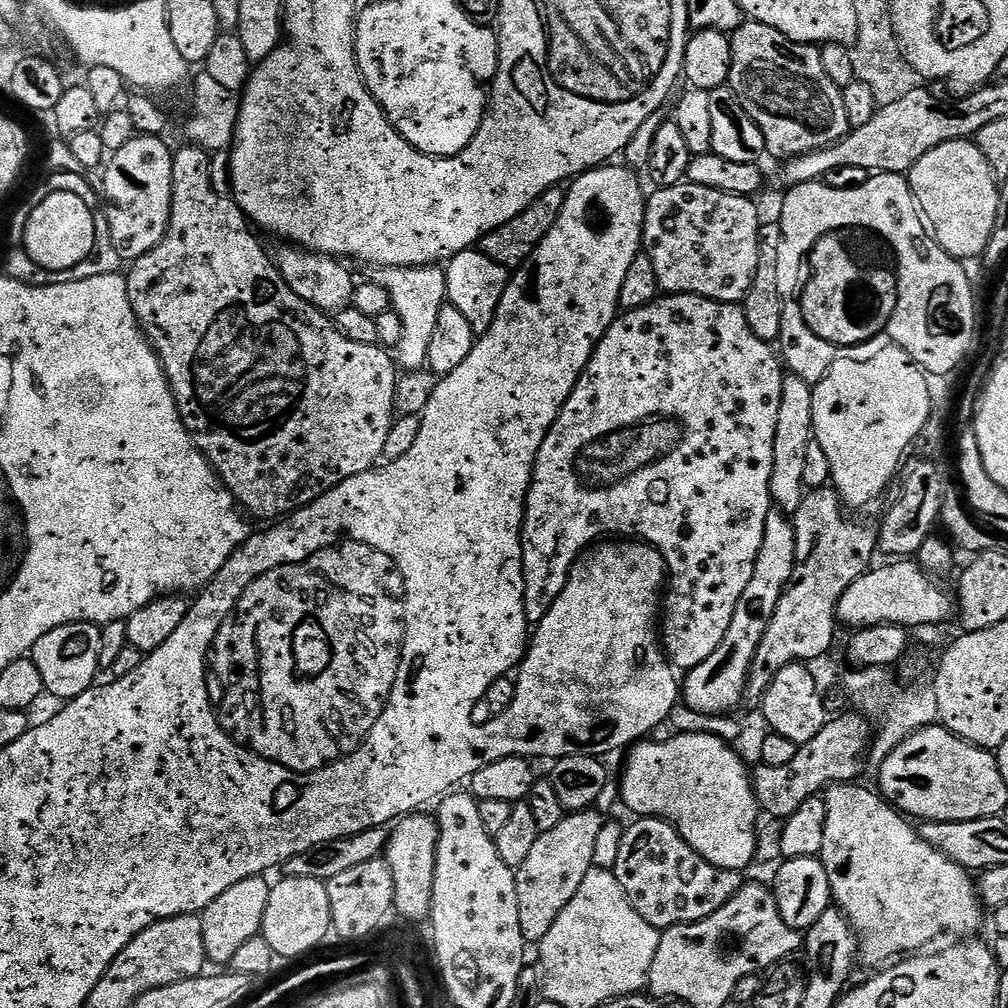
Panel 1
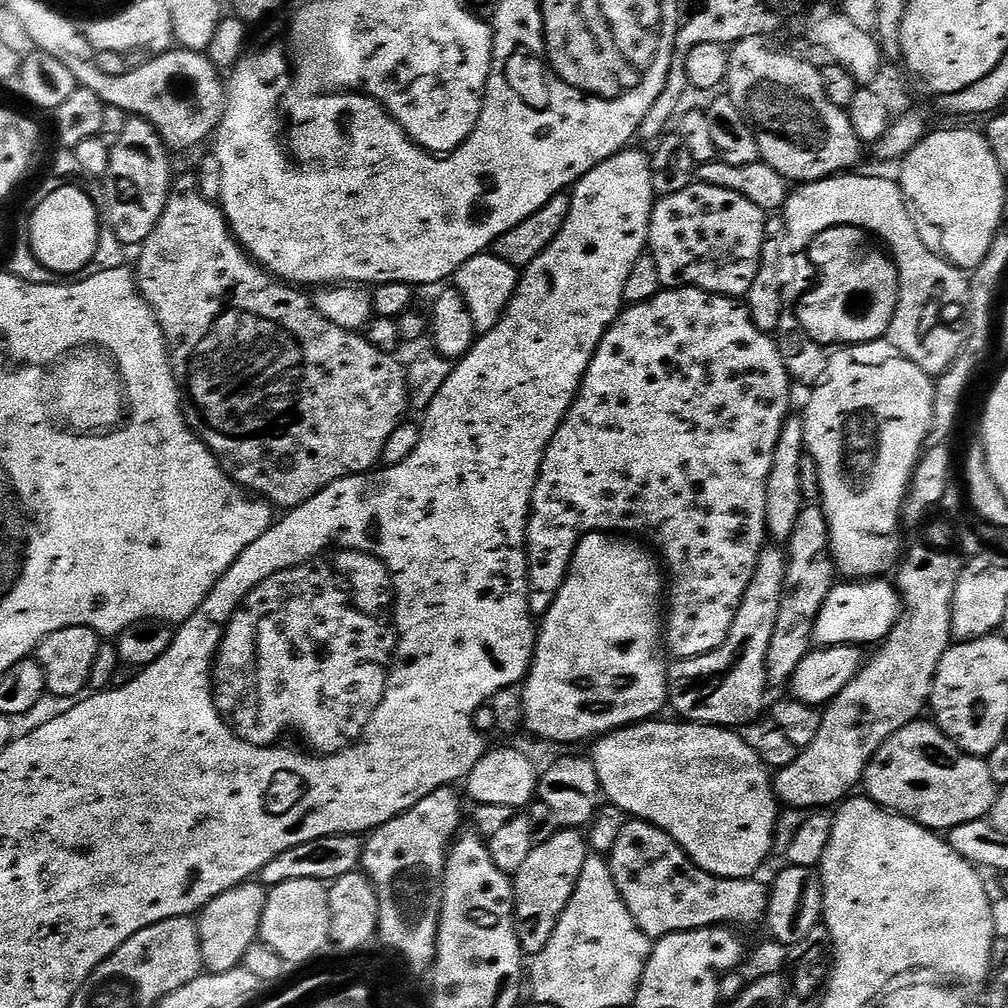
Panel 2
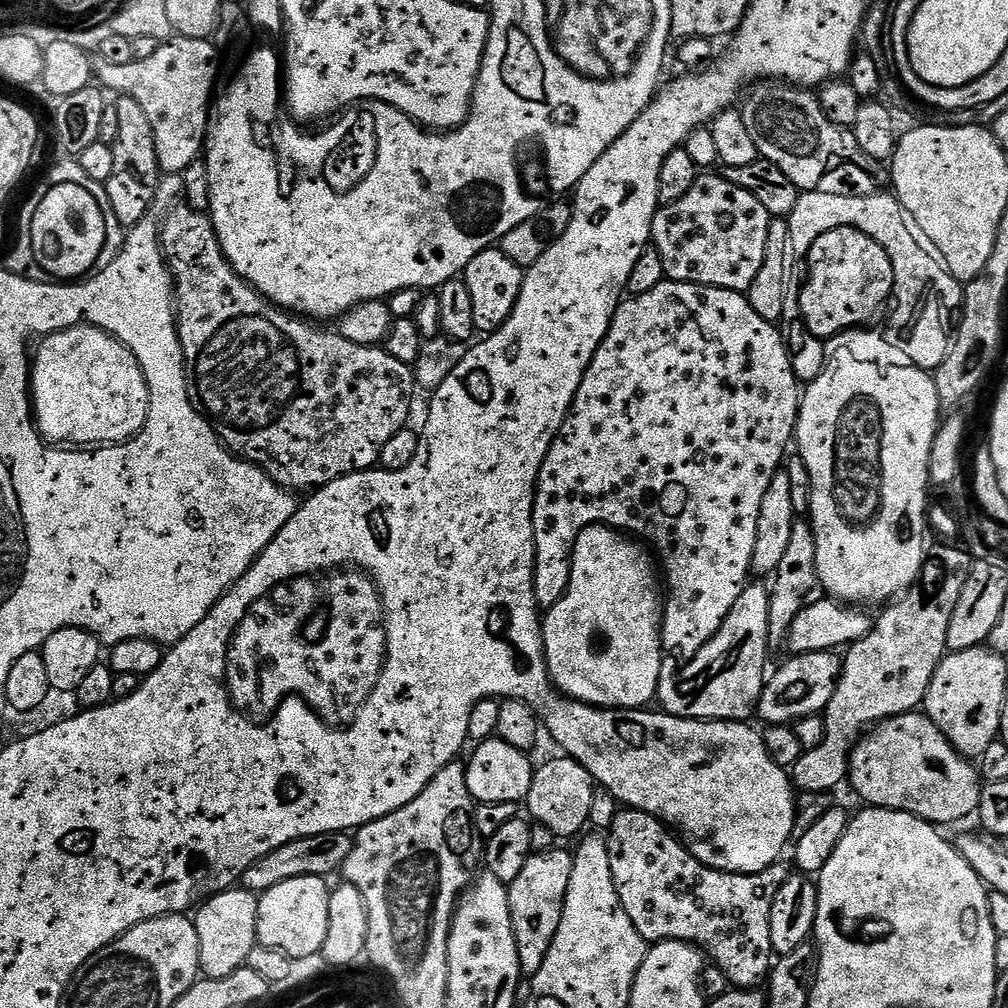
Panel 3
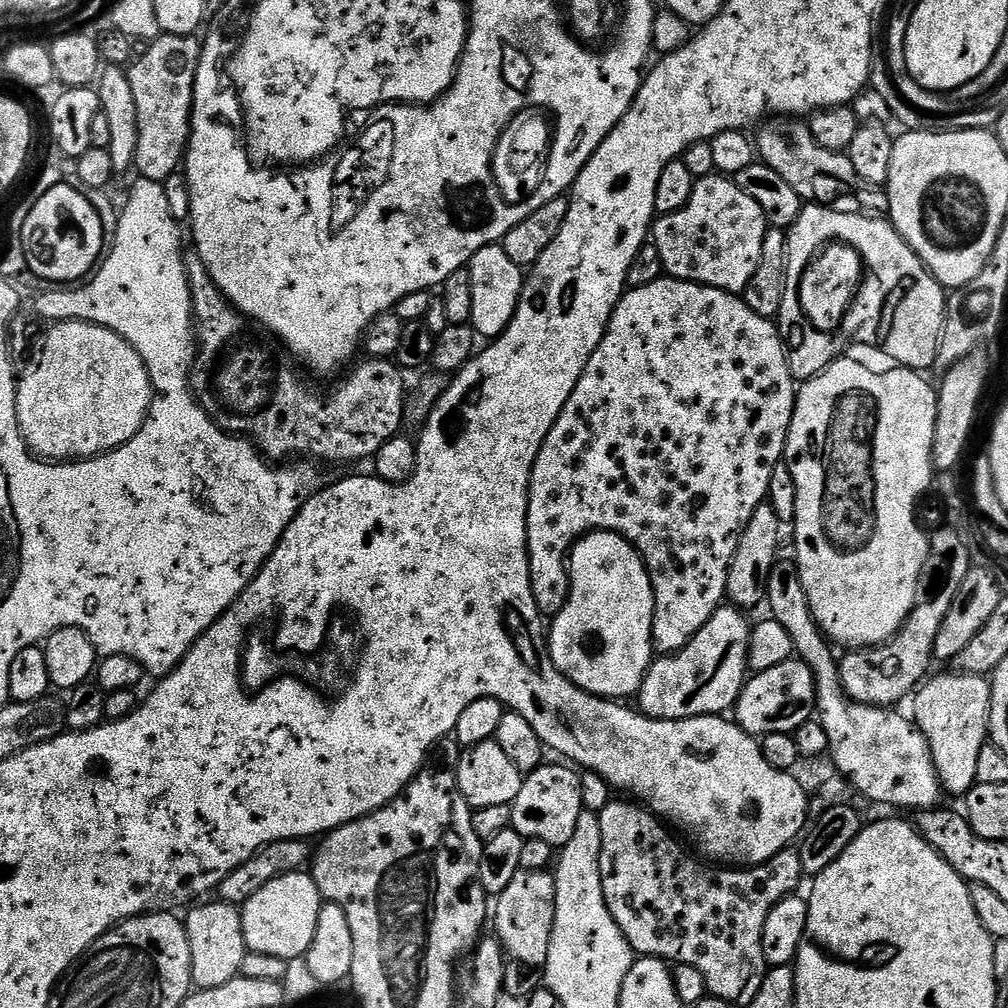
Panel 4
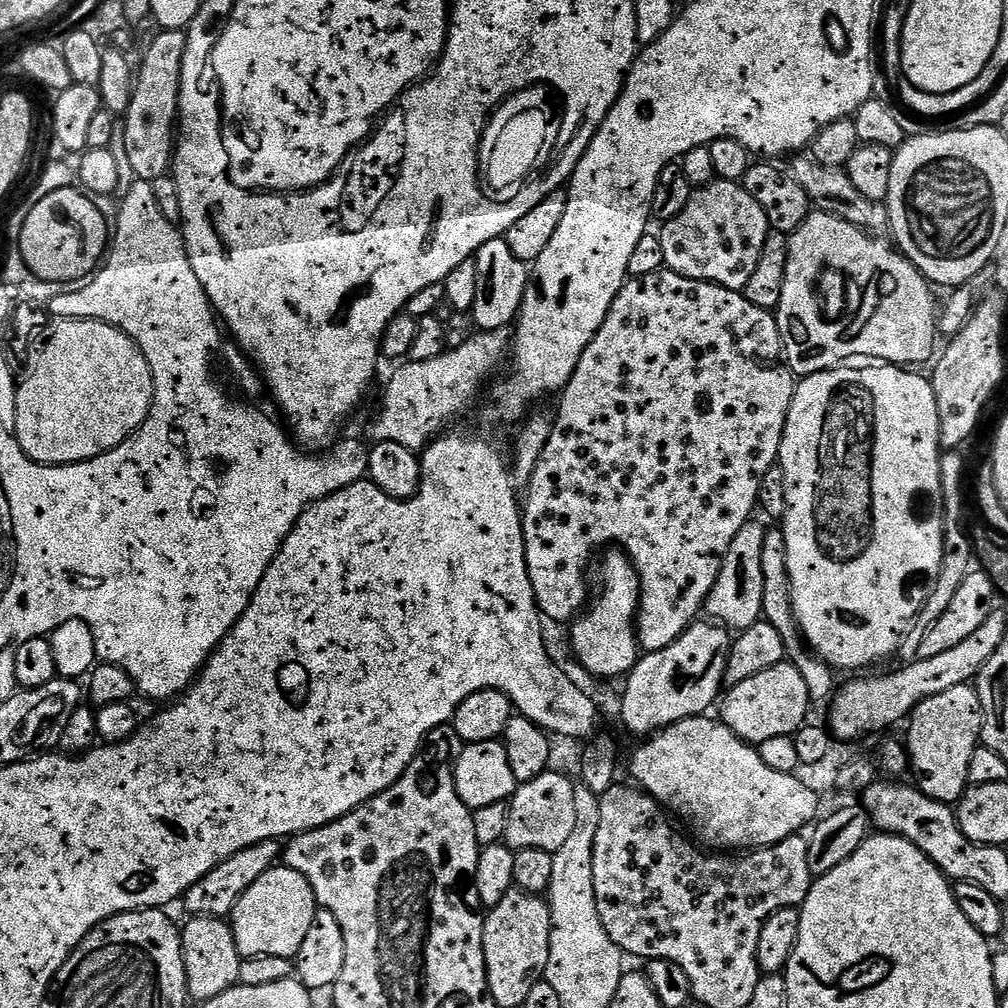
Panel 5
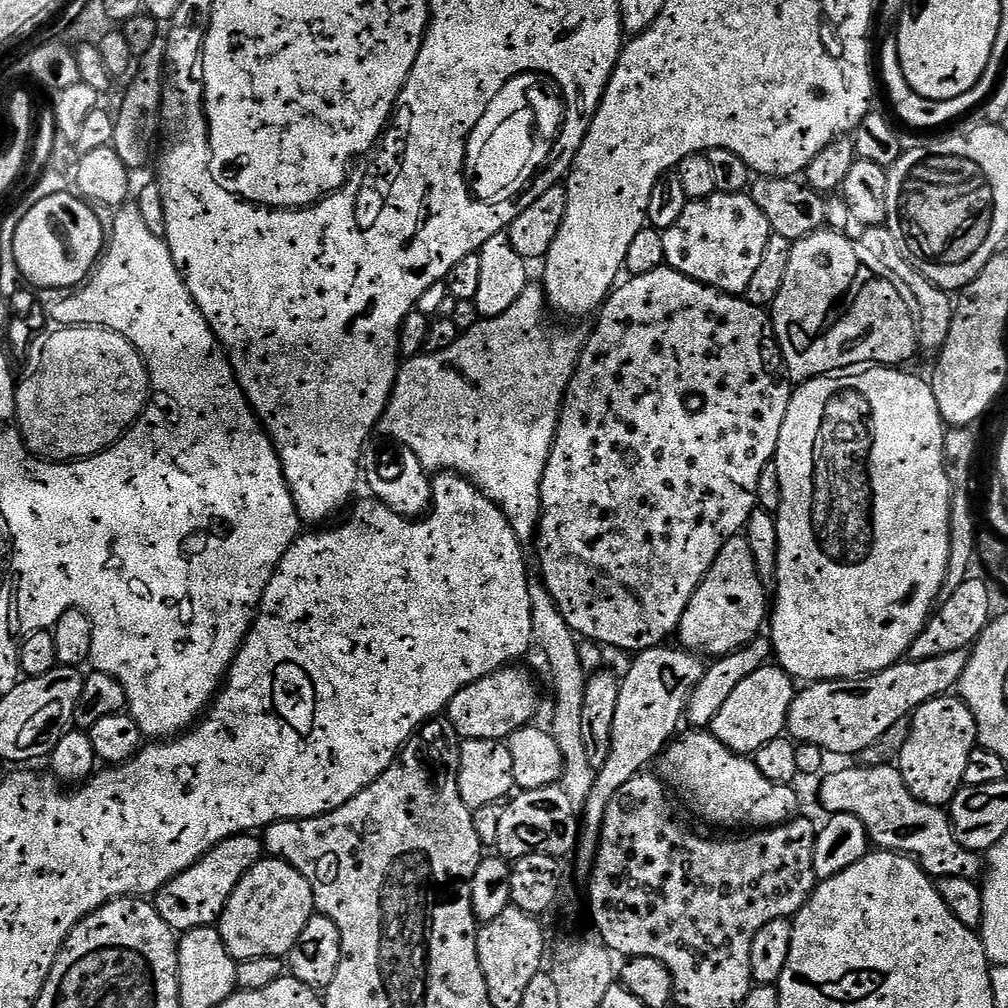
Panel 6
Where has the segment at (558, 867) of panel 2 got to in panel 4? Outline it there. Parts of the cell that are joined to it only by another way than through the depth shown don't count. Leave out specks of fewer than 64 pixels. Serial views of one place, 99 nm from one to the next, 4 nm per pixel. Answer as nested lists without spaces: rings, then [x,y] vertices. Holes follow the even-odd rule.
[[[521,870],[510,886],[494,900],[495,939],[504,948],[504,992],[527,998],[544,983],[546,954],[550,954],[550,934],[554,930],[556,878],[548,870]]]

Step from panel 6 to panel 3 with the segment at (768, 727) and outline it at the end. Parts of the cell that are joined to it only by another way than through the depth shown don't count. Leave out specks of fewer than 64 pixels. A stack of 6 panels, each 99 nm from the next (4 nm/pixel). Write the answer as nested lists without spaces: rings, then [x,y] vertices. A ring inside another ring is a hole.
[[[835,651],[831,652],[807,652],[801,656],[793,655],[792,660],[788,660],[776,673],[767,677],[764,689],[760,695],[760,703],[758,705],[758,716],[765,721],[765,725],[787,724],[791,725],[797,720],[823,713],[828,707],[830,698],[836,689],[836,683],[840,677],[841,657]]]

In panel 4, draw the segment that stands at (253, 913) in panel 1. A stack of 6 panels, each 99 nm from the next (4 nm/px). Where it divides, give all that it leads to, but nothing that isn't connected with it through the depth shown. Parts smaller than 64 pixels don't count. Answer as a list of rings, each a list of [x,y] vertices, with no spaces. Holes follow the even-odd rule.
[[[208,902],[197,903],[191,909],[193,912],[189,916],[183,917],[184,929],[190,942],[192,982],[197,989],[226,986],[226,982],[230,982],[235,976],[240,975],[242,958],[249,952],[244,941],[241,909],[235,904],[223,902],[204,903]]]

